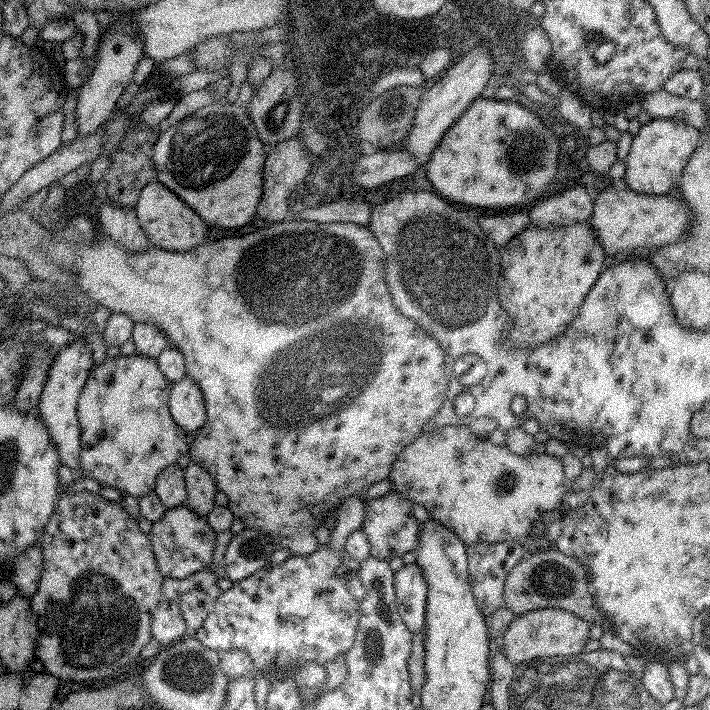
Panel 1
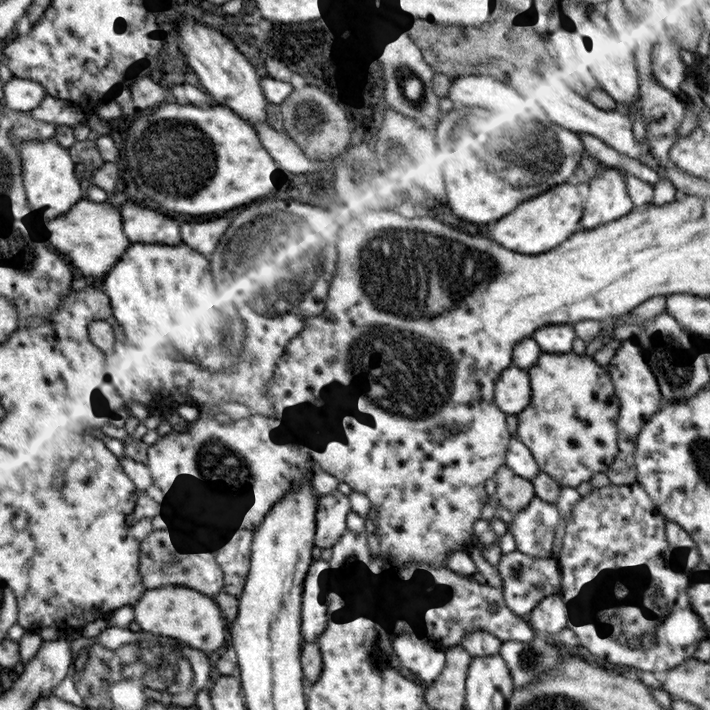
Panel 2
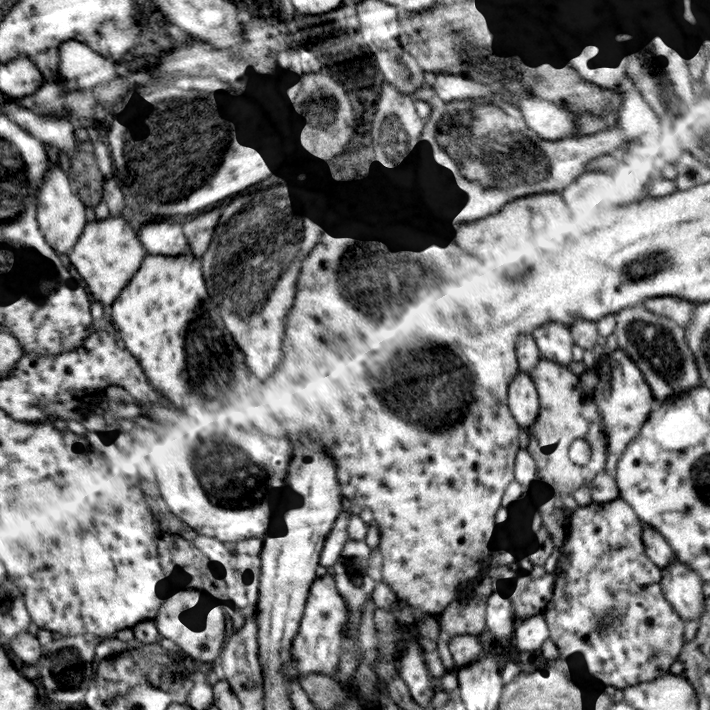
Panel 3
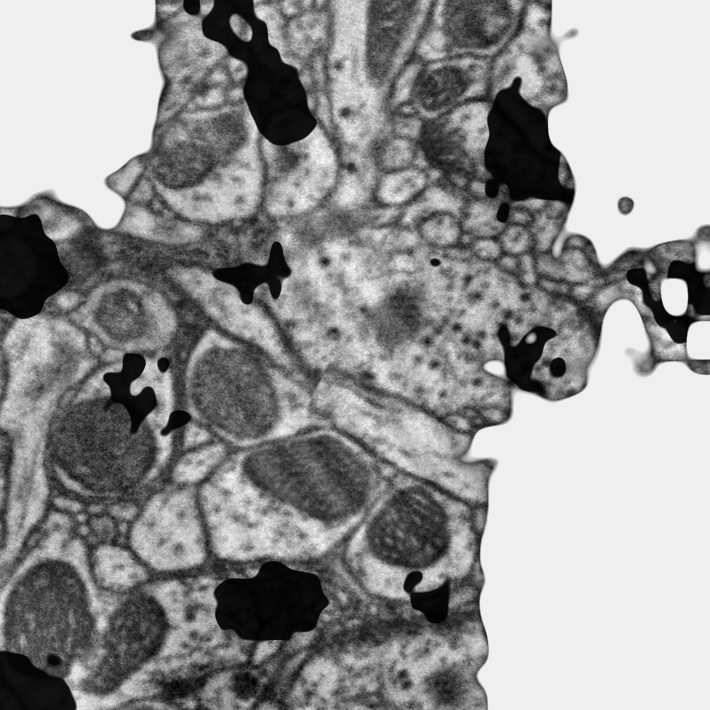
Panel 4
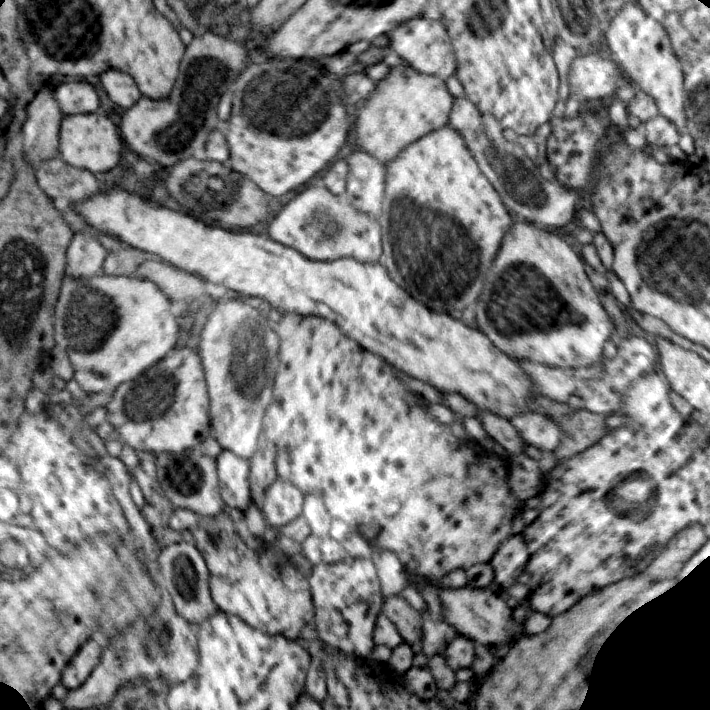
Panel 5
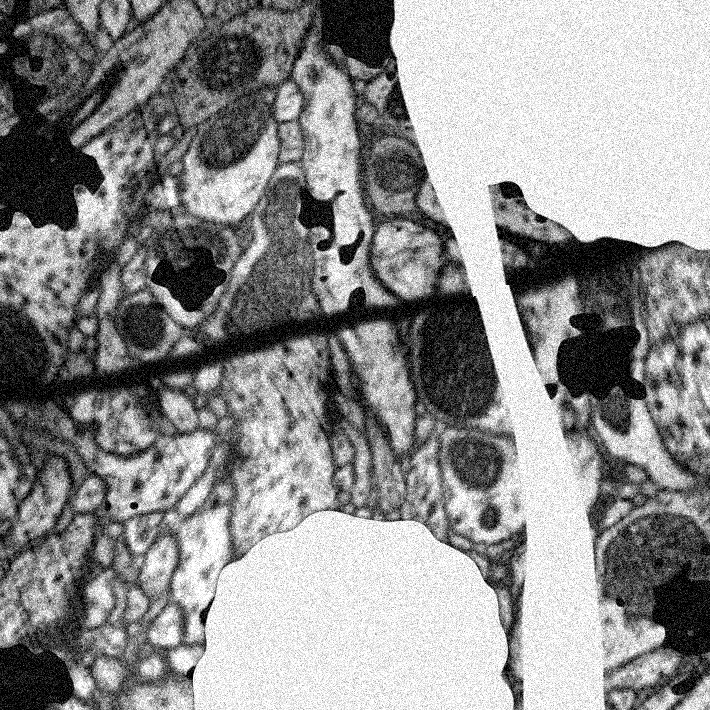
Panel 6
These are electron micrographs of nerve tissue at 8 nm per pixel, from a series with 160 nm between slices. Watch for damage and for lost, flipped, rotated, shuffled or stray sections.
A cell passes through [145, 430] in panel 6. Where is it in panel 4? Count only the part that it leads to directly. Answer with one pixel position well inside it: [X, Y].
[475, 137]

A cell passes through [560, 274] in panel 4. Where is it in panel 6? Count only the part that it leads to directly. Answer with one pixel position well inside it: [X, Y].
[155, 576]

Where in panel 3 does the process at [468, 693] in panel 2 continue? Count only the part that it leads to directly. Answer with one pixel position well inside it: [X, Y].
[480, 685]

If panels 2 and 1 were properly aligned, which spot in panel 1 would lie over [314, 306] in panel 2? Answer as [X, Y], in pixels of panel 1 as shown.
[407, 315]

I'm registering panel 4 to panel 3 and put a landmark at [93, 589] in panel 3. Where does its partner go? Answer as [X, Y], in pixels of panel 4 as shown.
[478, 708]

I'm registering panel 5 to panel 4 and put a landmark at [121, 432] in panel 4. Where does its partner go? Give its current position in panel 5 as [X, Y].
[283, 124]

